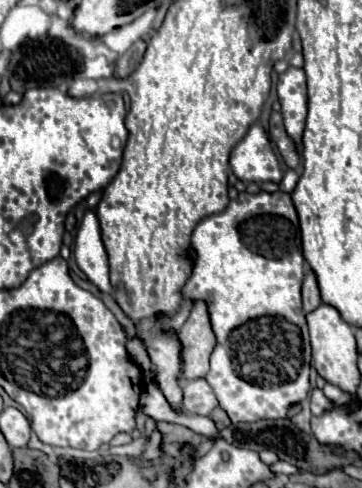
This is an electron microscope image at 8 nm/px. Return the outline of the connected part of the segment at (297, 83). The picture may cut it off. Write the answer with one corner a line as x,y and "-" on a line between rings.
289,67
279,75
277,95
281,103
281,115
287,129
287,135
295,141
297,151
301,153
301,135
305,129
307,117
307,87
305,87
305,71
299,67

